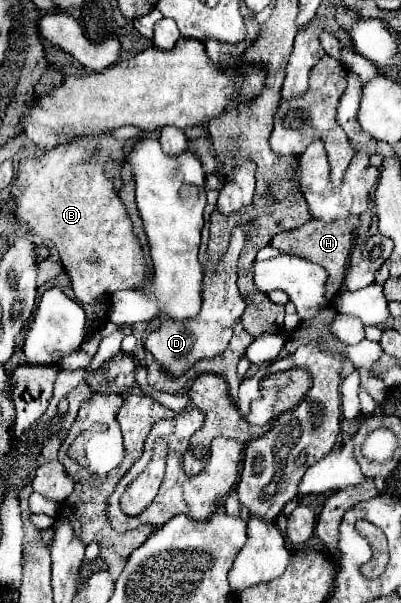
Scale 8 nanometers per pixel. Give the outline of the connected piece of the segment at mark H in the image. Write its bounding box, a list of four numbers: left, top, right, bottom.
[271,217,359,301]

